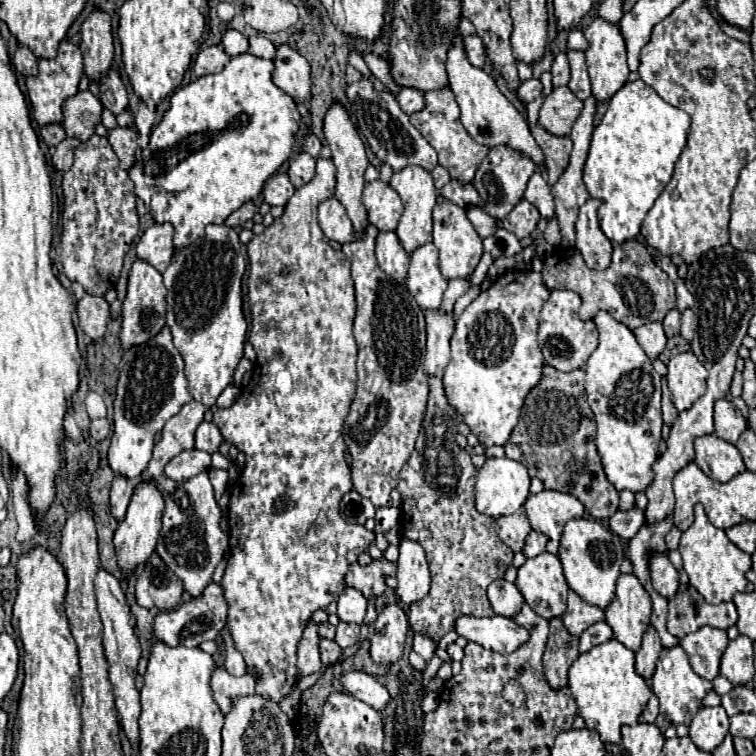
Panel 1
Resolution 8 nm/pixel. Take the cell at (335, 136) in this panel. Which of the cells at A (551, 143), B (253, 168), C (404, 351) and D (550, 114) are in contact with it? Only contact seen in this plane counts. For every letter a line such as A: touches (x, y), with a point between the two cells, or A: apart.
A: apart
B: apart
C: touches (362, 230)
D: apart

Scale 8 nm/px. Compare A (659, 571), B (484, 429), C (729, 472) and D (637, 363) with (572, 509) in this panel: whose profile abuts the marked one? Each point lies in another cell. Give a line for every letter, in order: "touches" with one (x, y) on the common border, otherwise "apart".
A: apart
B: apart
C: apart
D: apart

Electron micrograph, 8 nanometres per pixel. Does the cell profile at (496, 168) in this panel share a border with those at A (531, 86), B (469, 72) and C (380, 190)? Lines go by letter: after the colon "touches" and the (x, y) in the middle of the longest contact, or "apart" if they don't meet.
A: apart
B: touches (518, 150)
C: apart

